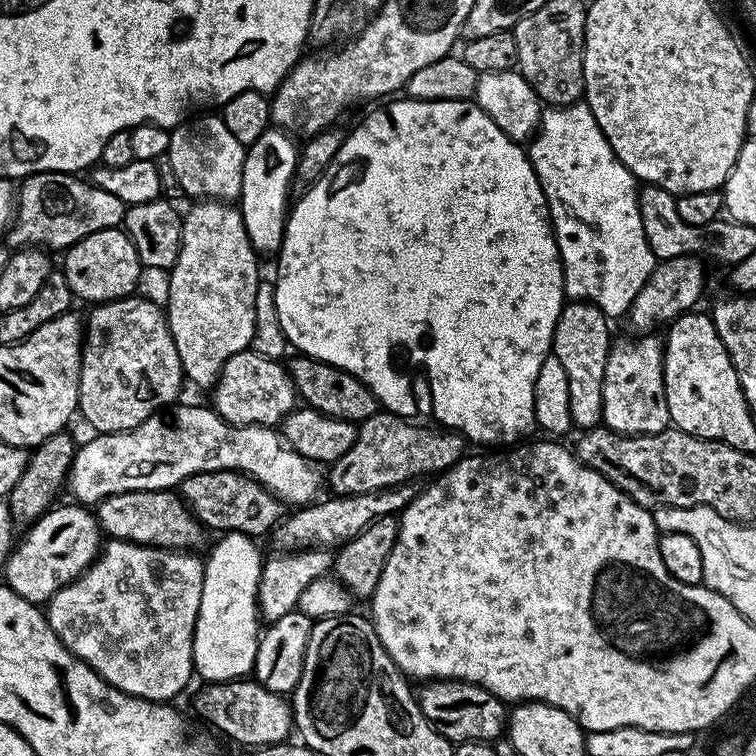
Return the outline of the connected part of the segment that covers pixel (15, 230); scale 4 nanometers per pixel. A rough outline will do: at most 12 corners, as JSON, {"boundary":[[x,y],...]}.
{"boundary":[[71,172],[19,184],[9,249],[67,250],[126,205]]}

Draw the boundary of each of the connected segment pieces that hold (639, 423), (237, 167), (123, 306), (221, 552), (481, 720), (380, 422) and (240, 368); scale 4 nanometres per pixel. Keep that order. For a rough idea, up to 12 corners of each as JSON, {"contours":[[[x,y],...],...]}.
{"contours":[[[656,334],[611,341],[602,424],[623,436],[670,427]],[[218,114],[171,129],[166,153],[192,198],[239,199],[246,146]],[[163,307],[86,316],[79,415],[128,432],[186,384]],[[221,535],[204,566],[192,662],[247,677],[262,635],[262,555]],[[433,680],[422,714],[453,745],[496,742],[506,704],[477,684]],[[387,410],[359,421],[326,472],[337,497],[443,473],[466,454],[451,428]],[[279,359],[222,366],[211,407],[234,426],[279,425],[298,404]]]}

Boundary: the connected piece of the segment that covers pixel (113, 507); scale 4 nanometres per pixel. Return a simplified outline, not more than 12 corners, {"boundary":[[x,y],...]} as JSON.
{"boundary":[[130,490],[95,505],[101,533],[196,550],[206,529],[175,491]]}

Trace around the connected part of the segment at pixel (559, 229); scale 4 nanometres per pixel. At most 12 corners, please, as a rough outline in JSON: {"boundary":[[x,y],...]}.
{"boundary":[[584,102],[526,148],[565,297],[627,317],[658,263]]}

